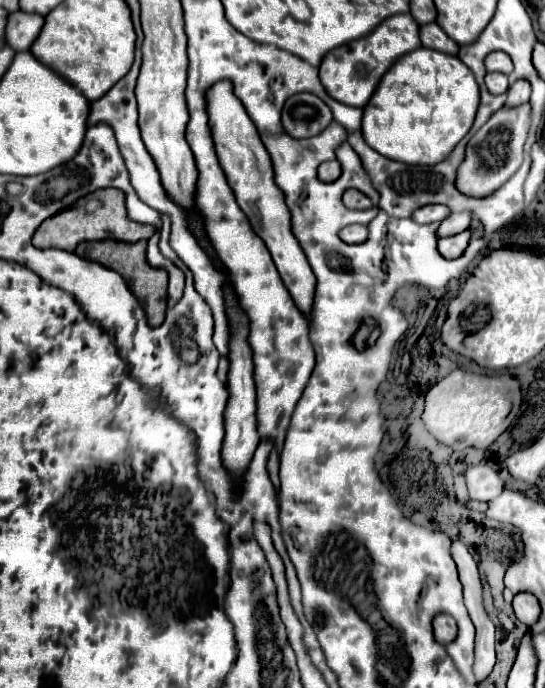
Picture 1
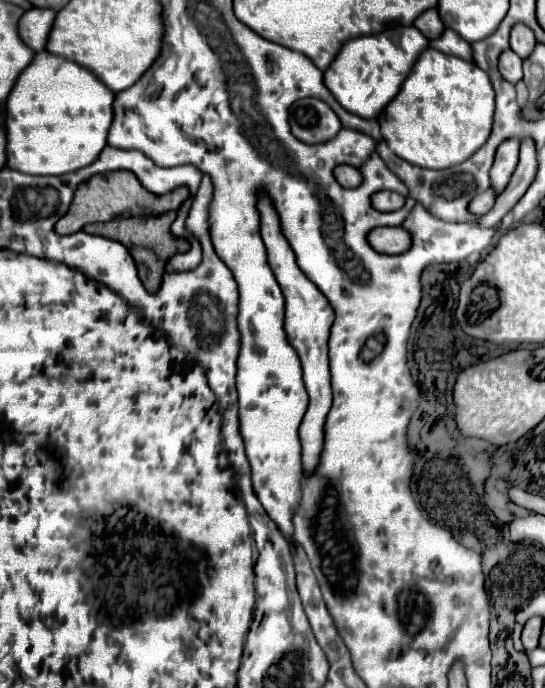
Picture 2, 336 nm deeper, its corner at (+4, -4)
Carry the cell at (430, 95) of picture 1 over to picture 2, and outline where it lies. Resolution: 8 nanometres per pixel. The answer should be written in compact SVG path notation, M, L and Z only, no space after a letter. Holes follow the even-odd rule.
M426 48L426 52L422 52L418 64L414 64L398 96L378 116L384 140L402 160L414 166L434 170L462 164L478 148L482 148L482 144L486 144L490 136L492 120L494 120L494 88L488 72L480 70L474 62L466 62L458 56L446 56L436 48Z

